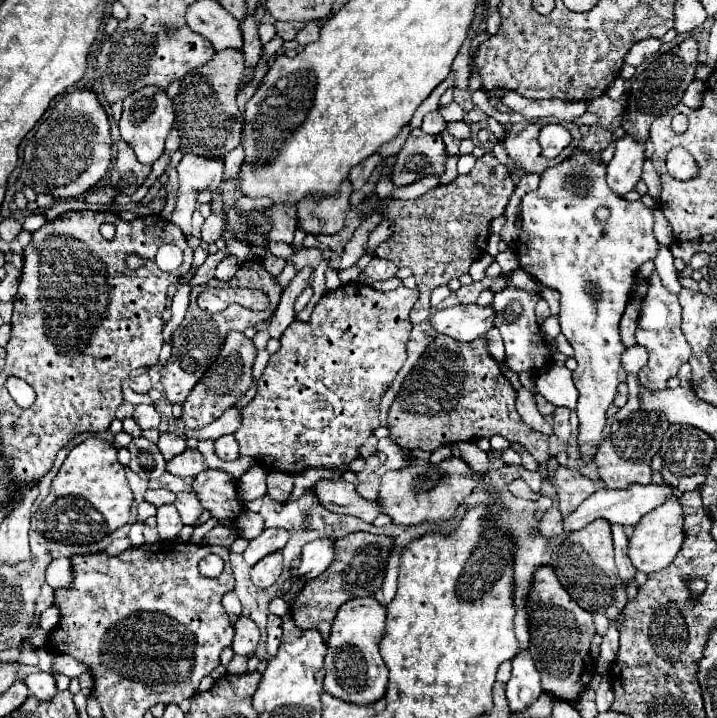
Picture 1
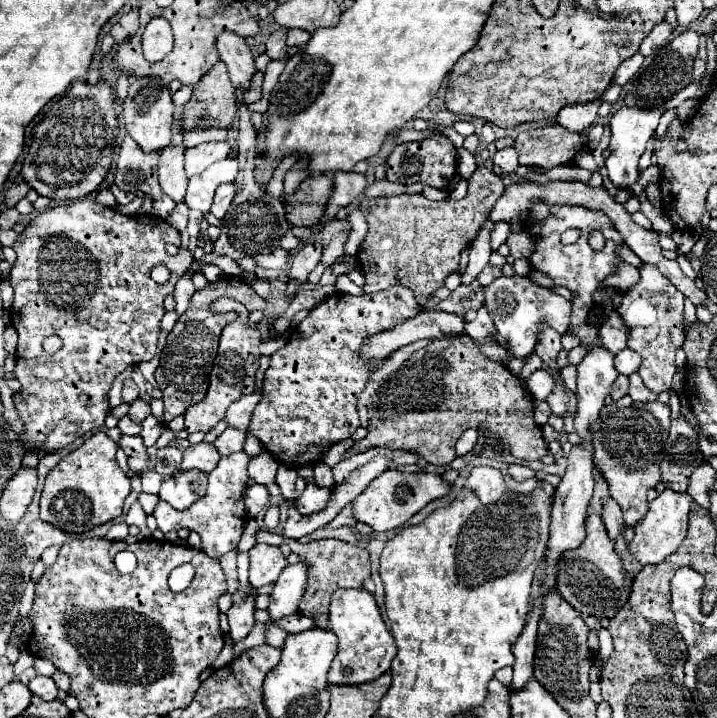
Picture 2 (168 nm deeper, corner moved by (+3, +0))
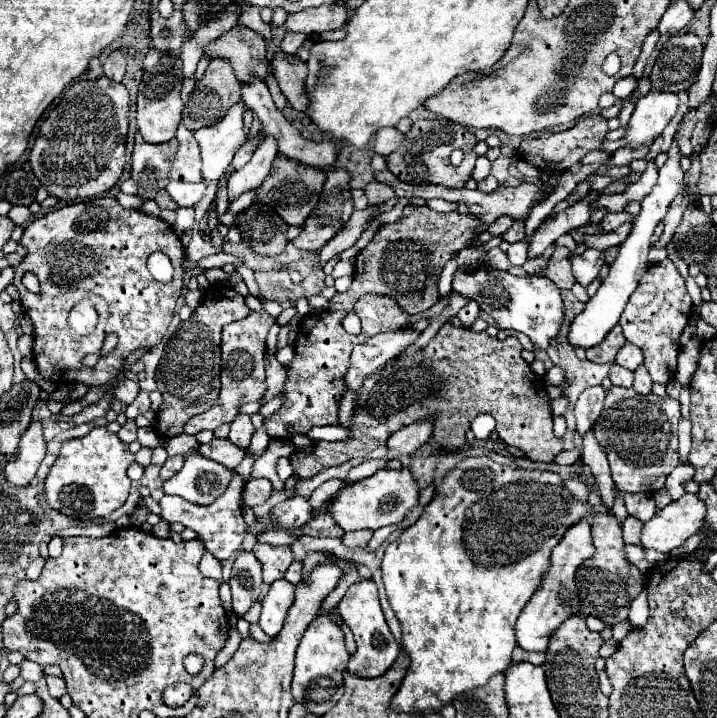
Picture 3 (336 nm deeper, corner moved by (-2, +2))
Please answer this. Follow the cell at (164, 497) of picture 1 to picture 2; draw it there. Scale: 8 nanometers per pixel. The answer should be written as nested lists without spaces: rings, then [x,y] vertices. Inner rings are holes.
[[[139,494],[139,504],[143,506],[143,510],[145,510],[145,514],[153,514],[153,510],[155,510],[155,506],[157,506],[157,502],[159,502],[159,496],[157,494]]]

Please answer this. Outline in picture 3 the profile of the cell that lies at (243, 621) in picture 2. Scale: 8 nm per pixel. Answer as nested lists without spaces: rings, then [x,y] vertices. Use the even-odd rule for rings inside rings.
[[[240,552],[236,556],[228,584],[232,588],[232,610],[238,616],[248,612],[258,600],[262,586],[262,566],[254,552]]]

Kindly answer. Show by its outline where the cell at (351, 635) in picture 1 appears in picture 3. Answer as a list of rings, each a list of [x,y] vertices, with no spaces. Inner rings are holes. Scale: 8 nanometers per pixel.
[[[358,580],[356,584],[352,584],[348,588],[348,592],[344,594],[344,598],[340,600],[338,612],[340,612],[342,620],[348,624],[348,628],[352,630],[356,646],[358,646],[356,654],[350,656],[350,660],[348,660],[348,672],[358,674],[362,678],[382,676],[396,660],[400,646],[394,640],[394,636],[384,620],[384,614],[382,614],[380,602],[378,602],[378,588],[376,588],[374,580]]]

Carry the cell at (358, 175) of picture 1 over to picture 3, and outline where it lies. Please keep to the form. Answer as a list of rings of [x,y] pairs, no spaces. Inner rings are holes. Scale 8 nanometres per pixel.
[[[344,170],[328,172],[326,184],[324,184],[322,194],[320,194],[320,202],[316,204],[316,208],[312,210],[312,214],[304,222],[298,238],[292,244],[300,250],[306,250],[306,252],[318,252],[330,238],[334,238],[342,230],[342,226],[348,222],[352,210],[354,210],[354,202],[352,202],[352,196],[350,196],[350,176],[348,176],[348,172],[344,172]]]

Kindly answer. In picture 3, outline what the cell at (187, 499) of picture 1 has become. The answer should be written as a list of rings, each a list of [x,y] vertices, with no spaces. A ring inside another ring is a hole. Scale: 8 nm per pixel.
[[[194,452],[186,458],[184,468],[164,482],[164,492],[206,506],[224,494],[232,476],[230,468]]]

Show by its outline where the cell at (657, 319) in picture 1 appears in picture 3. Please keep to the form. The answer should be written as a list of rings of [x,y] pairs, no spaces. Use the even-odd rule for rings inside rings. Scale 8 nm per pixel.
[[[662,260],[648,266],[646,274],[640,278],[638,288],[630,296],[626,310],[620,316],[620,326],[624,338],[636,344],[644,352],[644,366],[648,368],[654,382],[666,384],[674,378],[676,356],[680,350],[680,334],[692,316],[692,302],[686,292],[684,278],[678,274],[672,260]]]

